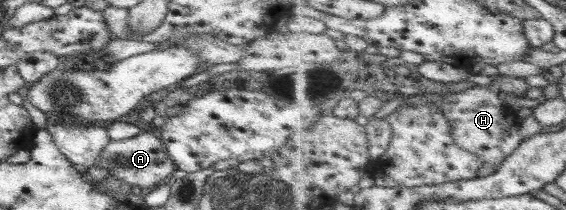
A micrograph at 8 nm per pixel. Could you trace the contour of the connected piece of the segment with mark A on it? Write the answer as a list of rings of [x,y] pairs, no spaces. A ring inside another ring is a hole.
[[[140,131],[136,136],[124,140],[109,140],[109,143],[100,149],[100,158],[96,159],[94,167],[106,170],[108,177],[140,189],[149,186],[159,187],[167,182],[176,170],[160,139],[152,135],[152,131]]]

